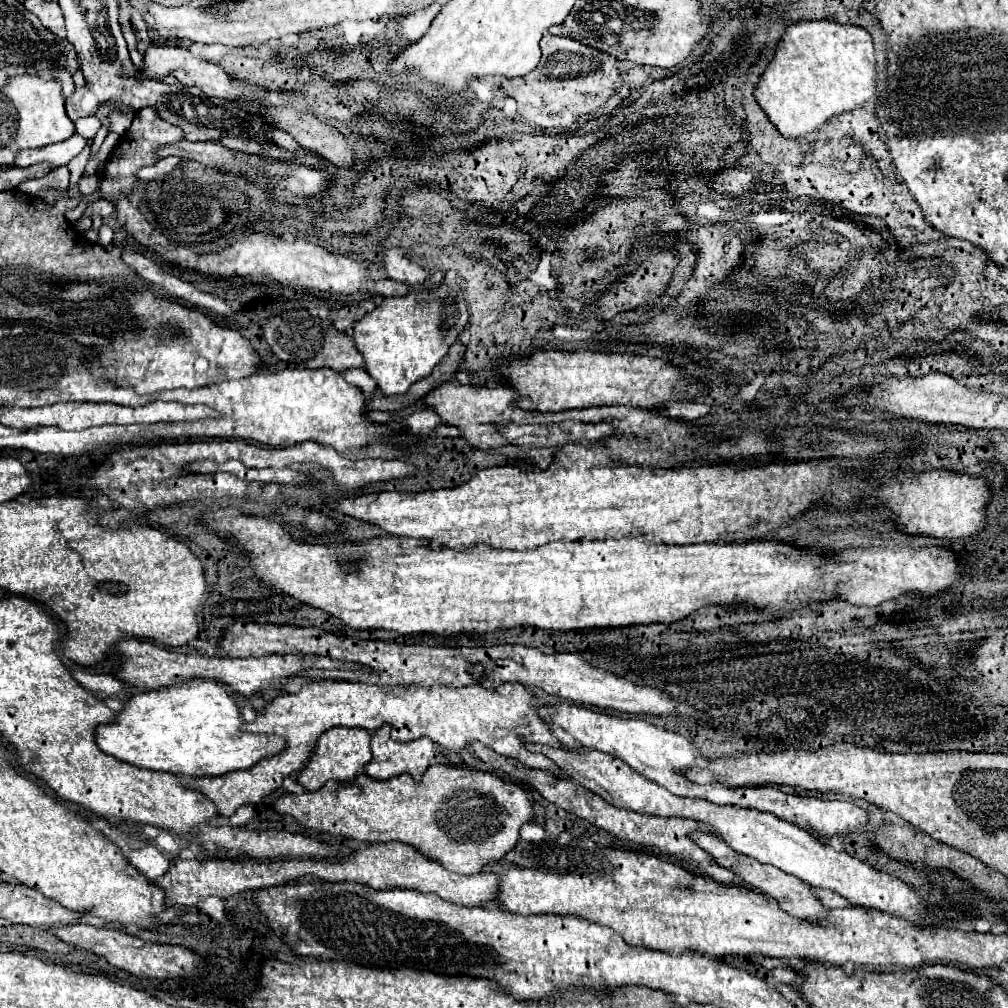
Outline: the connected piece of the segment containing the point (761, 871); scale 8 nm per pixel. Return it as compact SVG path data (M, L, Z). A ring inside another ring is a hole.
M694 831L694 833L690 833L688 837L690 837L692 841L696 841L696 845L702 847L718 865L730 869L730 871L736 873L744 883L748 883L748 885L756 887L758 891L762 891L764 895L768 895L772 901L778 903L780 909L784 909L784 911L790 913L792 917L818 921L818 919L820 919L820 913L826 911L826 909L822 907L820 899L812 893L812 889L810 889L804 881L800 881L800 879L796 879L796 877L792 877L792 875L788 875L788 873L784 873L784 871L780 871L780 869L776 869L776 867L772 867L772 865L764 865L764 863L760 863L760 861L756 861L756 859L752 859L752 857L746 857L746 855L736 853L736 851L730 849L722 839L718 839L716 835L712 835L712 833L708 833L708 831Z

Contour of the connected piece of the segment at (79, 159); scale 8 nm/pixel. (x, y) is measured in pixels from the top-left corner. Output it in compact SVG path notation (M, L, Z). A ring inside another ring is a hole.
M87 140L87 145L83 149L83 151L78 154L74 159L68 163L68 169L70 171L70 186L77 186L79 180L81 179L81 175L89 161L90 151L91 151L91 140Z

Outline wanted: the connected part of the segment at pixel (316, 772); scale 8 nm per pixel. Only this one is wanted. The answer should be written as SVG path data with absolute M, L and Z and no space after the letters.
M332 727L330 731L326 731L316 747L316 753L312 757L312 761L298 773L298 783L306 789L306 791L316 791L320 789L326 781L334 779L334 781L352 781L362 769L364 765L370 761L370 733L366 729L350 729L350 727Z

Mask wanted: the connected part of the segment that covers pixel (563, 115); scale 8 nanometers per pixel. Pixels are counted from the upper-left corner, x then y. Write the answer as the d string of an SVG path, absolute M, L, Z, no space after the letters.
M544 35L540 47L542 59L538 67L524 77L500 77L500 87L512 99L516 99L520 117L524 121L532 121L532 125L544 125L544 131L554 127L570 127L572 121L580 117L580 113L592 113L596 105L604 105L608 93L612 93L612 89L620 85L620 76L620 89L624 87L626 93L636 93L638 87L650 82L651 66L636 65L629 61L620 61L616 57L608 57L596 49L588 49L578 41L568 43L564 37Z

